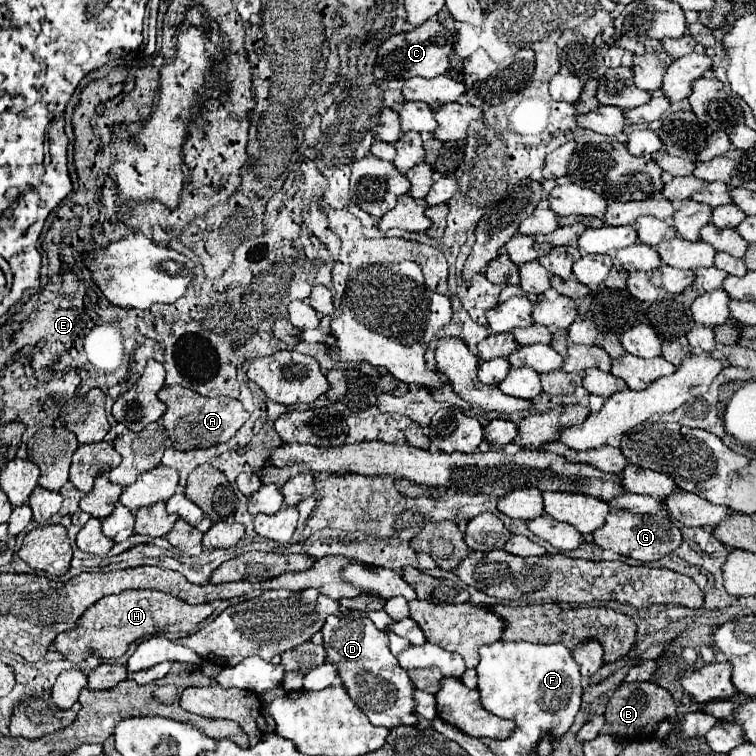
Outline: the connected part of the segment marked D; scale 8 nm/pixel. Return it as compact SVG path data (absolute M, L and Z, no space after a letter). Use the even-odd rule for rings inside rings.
M350 613L348 617L330 615L322 627L324 649L328 661L338 669L344 689L348 689L350 699L366 713L372 725L380 727L398 727L398 725L414 725L414 685L408 679L408 673L398 665L398 659L388 649L388 637L384 631L376 629L376 625L362 617L364 613Z

